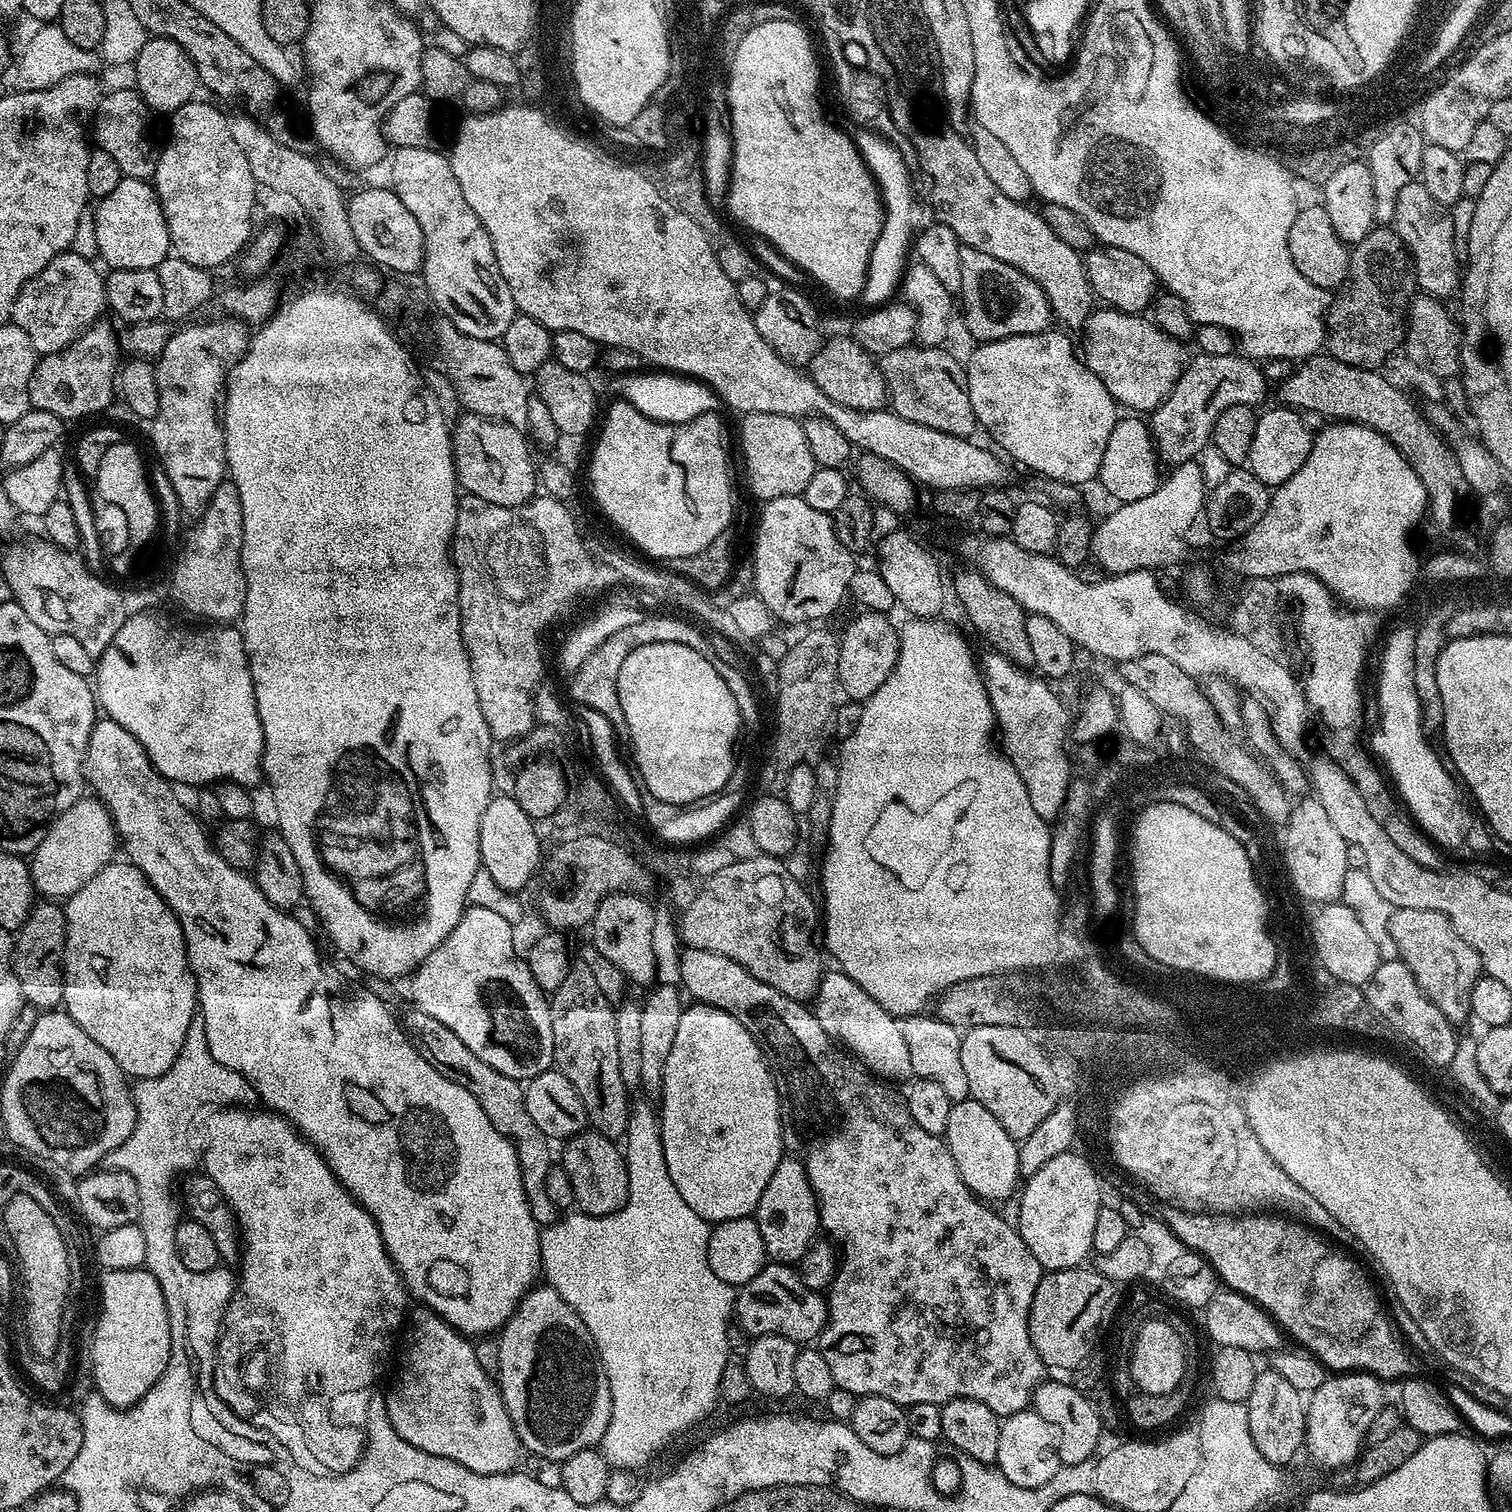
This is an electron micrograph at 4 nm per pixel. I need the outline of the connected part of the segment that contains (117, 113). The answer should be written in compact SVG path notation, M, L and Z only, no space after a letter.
M135 87L120 88L117 92L105 91L96 107L96 114L90 124L96 148L106 150L114 162L118 162L121 177L129 176L135 180L151 181L156 175L158 143L152 133L154 113L142 99Z

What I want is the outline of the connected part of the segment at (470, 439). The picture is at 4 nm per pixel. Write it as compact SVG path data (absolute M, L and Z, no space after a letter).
M471 414L461 417L451 429L457 485L467 495L507 508L522 506L537 495L538 468L535 463L532 465L529 437L521 429L502 424L499 420Z

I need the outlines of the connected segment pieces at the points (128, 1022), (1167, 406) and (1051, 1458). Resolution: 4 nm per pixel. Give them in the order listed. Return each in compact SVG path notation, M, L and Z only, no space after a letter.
M110 862L98 874L94 874L94 878L90 878L90 882L86 882L86 886L79 888L74 895L67 897L63 905L66 938L64 939L64 1002L62 1008L70 1018L74 1018L74 1022L78 1022L78 1026L82 1026L82 1030L86 1030L86 1034L90 1034L90 1038L94 1038L94 1042L98 1042L98 1046L102 1046L102 1050L106 1050L106 1054L110 1054L110 1058L114 1058L121 1072L129 1077L145 1080L166 1074L166 1070L174 1066L174 1058L178 1058L178 1054L184 1048L186 1030L190 1030L190 1022L198 1015L196 975L192 973L192 967L188 964L188 947L184 945L182 926L173 914L171 906L160 897L158 890L154 890L152 883L132 863L116 863Z
M1243 354L1236 356L1200 356L1189 359L1188 367L1178 378L1160 407L1150 416L1156 455L1165 465L1175 466L1195 461L1199 452L1209 447L1218 414L1230 406L1260 406L1268 384L1260 373L1261 365Z
M1032 1408L1005 1417L999 1428L995 1465L1008 1481L1019 1488L1034 1489L1045 1485L1062 1467L1057 1428L1051 1426Z

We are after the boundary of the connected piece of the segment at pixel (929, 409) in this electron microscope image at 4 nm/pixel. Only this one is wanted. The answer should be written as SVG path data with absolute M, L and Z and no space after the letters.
M909 346L883 356L882 371L890 408L910 422L934 426L934 430L968 438L978 428L974 406L970 406L968 373L961 361L959 364L944 350L940 346Z

